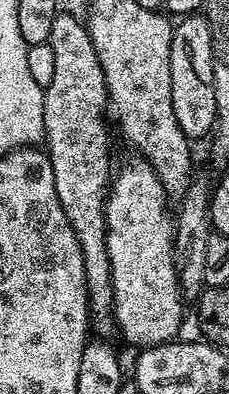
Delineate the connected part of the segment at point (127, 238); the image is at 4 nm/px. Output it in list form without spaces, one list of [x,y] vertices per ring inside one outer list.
[[[135,156],[132,162],[114,171],[105,204],[105,228],[107,251],[111,265],[111,287],[115,297],[113,313],[118,333],[134,348],[163,346],[172,341],[183,322],[185,299],[179,287],[175,271],[175,224],[172,211],[167,211],[169,195],[161,184],[157,172],[142,157]]]

